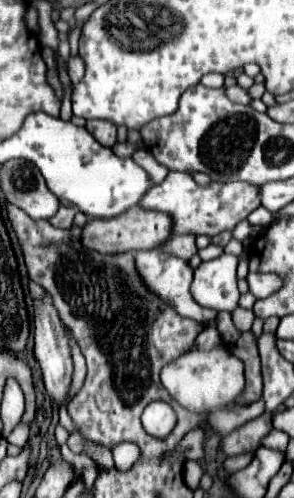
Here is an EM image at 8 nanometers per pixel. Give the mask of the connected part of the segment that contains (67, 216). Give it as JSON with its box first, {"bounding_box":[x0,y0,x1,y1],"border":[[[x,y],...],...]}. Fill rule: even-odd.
{"bounding_box":[48,206,74,228],"border":[[[60,206],[58,212],[48,222],[52,222],[52,226],[56,228],[72,228],[72,220],[74,220],[74,208]]]}

